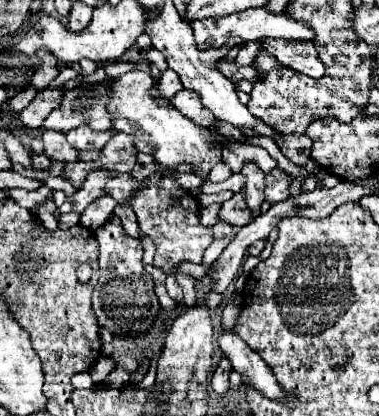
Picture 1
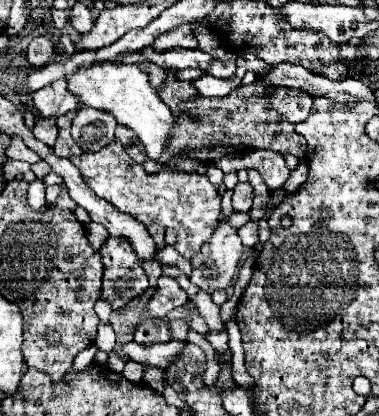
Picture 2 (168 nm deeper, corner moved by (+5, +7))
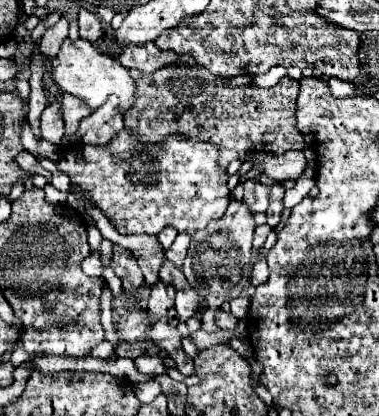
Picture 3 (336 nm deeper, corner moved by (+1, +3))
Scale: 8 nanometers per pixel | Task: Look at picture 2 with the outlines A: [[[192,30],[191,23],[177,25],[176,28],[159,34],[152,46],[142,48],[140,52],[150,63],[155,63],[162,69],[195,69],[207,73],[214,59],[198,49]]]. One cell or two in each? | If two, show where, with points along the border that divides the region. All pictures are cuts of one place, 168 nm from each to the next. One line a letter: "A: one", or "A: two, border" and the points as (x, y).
A: two, border (151, 47), (159, 52), (177, 46), (197, 49)

